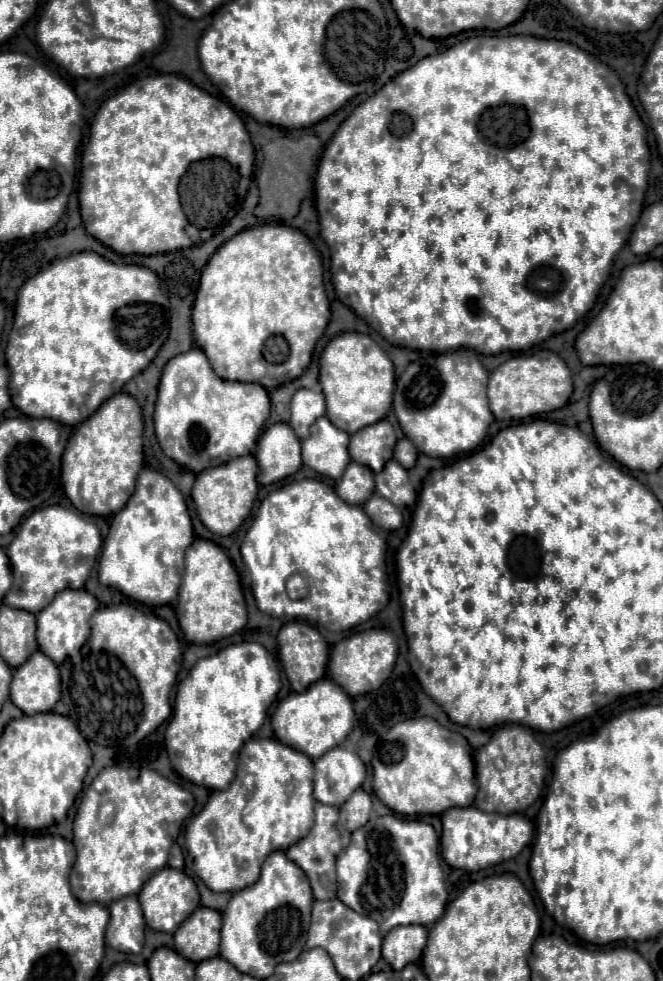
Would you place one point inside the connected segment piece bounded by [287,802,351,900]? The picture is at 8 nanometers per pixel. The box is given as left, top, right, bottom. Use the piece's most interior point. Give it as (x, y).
(315, 854)

